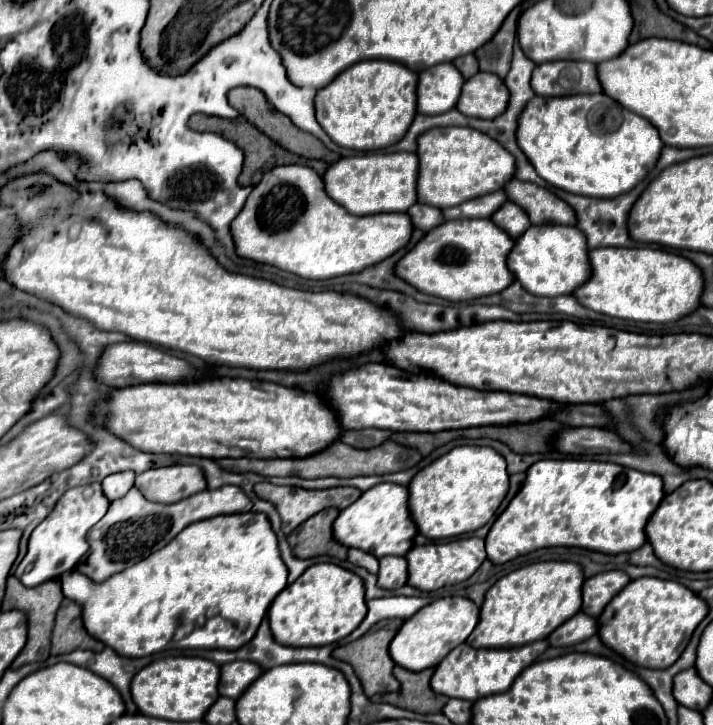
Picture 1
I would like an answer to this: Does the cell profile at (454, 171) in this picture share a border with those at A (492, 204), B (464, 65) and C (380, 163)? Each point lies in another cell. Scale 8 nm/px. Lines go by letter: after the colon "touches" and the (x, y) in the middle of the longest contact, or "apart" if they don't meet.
A: touches (473, 198)
B: apart
C: touches (418, 176)

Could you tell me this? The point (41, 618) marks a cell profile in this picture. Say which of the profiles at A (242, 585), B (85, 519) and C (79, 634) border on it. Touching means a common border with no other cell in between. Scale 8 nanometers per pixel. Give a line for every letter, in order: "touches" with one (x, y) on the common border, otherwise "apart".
A: touches (61, 588)
B: touches (33, 586)
C: touches (55, 614)

